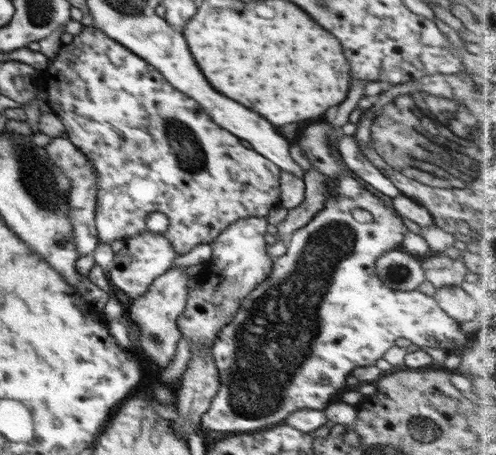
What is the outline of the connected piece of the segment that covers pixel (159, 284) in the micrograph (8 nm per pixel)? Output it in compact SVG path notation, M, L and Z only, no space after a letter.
M172 267L156 278L142 296L134 298L128 308L126 316L130 317L140 329L139 338L142 352L161 368L166 368L176 354L177 344L181 337L177 320L186 308L188 279L188 273L184 271L184 267Z

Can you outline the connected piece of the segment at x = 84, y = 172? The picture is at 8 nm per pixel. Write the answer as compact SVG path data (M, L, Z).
M52 137L52 140L44 146L48 160L54 161L56 167L62 169L62 173L70 179L72 189L68 190L68 215L71 218L74 241L79 256L94 254L94 249L99 243L97 228L95 225L96 215L96 191L98 191L98 174L94 172L94 166L90 164L84 152L76 148L68 138Z

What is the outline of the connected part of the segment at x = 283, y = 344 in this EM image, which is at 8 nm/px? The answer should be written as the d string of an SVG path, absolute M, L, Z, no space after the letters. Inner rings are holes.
M312 124L308 126L302 134L300 134L300 140L298 140L298 146L302 150L302 154L308 158L311 162L311 166L316 168L318 172L326 174L338 188L336 192L340 196L331 196L332 200L330 202L330 212L332 214L322 214L318 211L315 216L312 218L311 222L308 222L306 226L299 228L292 234L291 238L288 240L287 251L278 258L274 259L274 265L272 265L272 272L264 282L260 283L256 289L242 300L240 309L232 321L230 321L226 326L222 327L222 330L218 335L216 335L216 340L214 345L212 345L212 355L217 366L219 376L220 376L220 387L218 387L218 392L214 395L211 405L208 407L208 410L201 417L201 426L208 428L208 430L216 430L216 432L252 432L252 430L258 430L258 428L266 428L266 426L272 426L272 424L281 423L285 420L290 413L302 410L324 410L330 402L333 394L336 394L338 390L346 388L346 376L358 367L369 367L374 364L379 358L383 358L384 353L392 348L398 340L398 338L408 338L412 343L416 344L420 348L428 346L428 348L441 348L442 350L450 353L453 358L459 353L462 348L468 345L468 342L473 338L472 337L472 328L466 327L454 320L451 316L448 316L440 308L440 305L436 302L434 297L430 297L421 291L411 290L410 292L394 290L382 283L380 277L376 275L376 260L396 248L401 249L406 238L407 228L402 222L400 214L396 214L396 211L392 207L386 205L378 196L375 196L370 190L366 189L360 181L354 179L348 168L344 167L344 163L340 163L341 154L337 149L337 144L339 141L338 134L332 134L332 128L328 124ZM354 208L362 208L366 212L372 214L372 222L356 222L352 216L352 210Z

